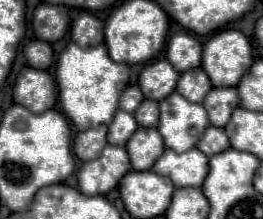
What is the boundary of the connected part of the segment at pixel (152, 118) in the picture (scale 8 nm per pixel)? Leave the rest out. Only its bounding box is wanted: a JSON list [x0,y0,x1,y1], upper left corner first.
[134,100,158,128]

